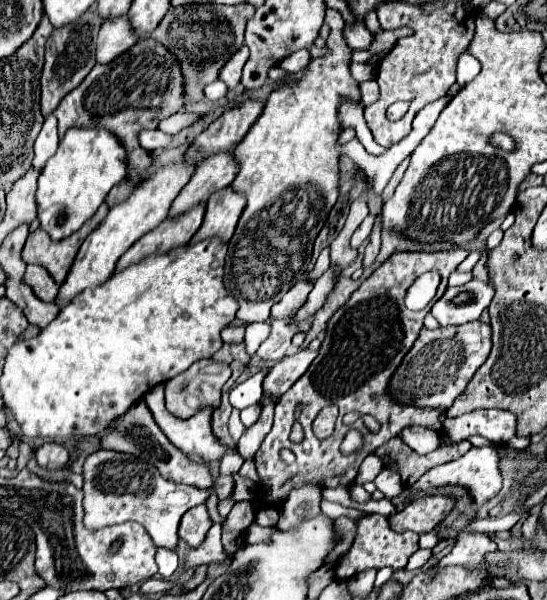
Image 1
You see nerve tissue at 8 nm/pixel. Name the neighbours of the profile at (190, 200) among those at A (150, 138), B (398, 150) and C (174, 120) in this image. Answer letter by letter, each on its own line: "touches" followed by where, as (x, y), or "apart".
A: apart
B: touches (237, 166)
C: apart

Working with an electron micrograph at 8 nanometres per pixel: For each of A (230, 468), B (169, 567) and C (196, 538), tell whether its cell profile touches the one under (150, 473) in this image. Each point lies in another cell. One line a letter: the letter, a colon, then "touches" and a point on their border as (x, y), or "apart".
A: apart
B: touches (166, 547)
C: touches (183, 515)

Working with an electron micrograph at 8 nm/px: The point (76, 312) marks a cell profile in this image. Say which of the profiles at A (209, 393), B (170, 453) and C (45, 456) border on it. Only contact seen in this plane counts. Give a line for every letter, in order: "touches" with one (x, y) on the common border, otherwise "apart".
A: touches (187, 368)
B: touches (117, 416)
C: touches (53, 439)

